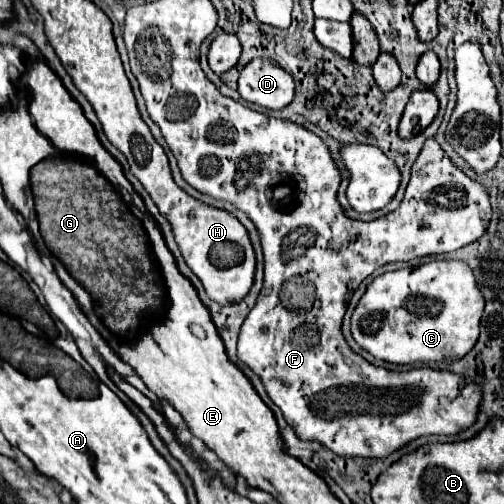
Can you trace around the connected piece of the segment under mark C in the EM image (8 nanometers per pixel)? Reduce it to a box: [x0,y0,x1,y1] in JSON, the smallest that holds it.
[351,260,485,364]

